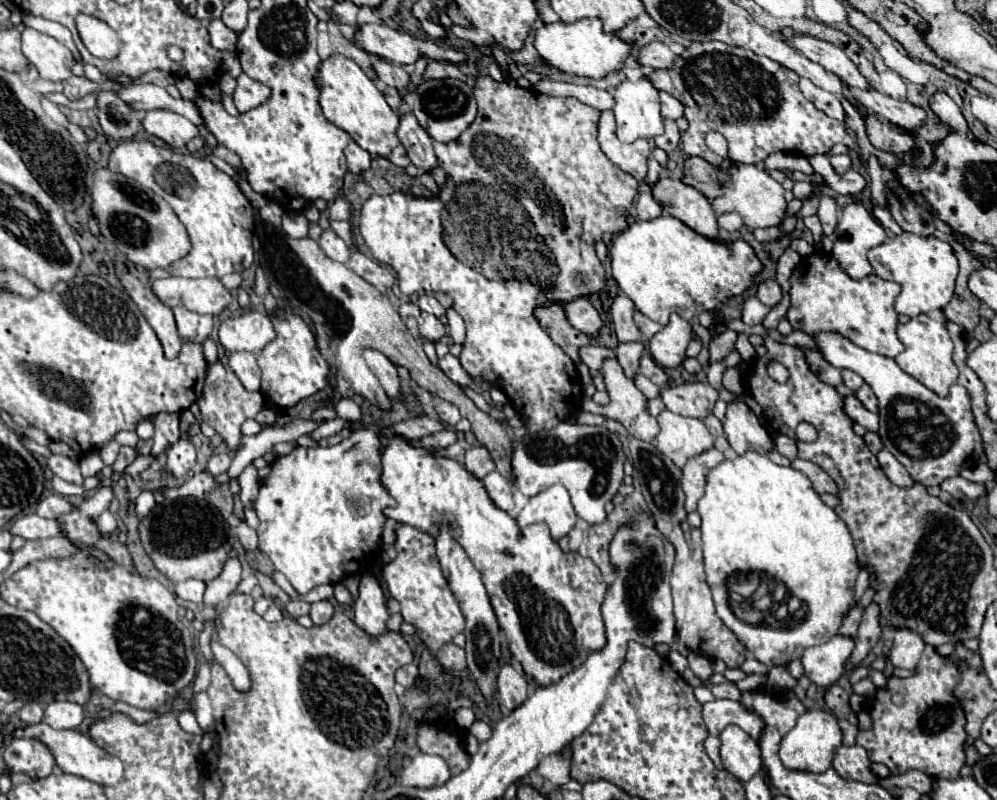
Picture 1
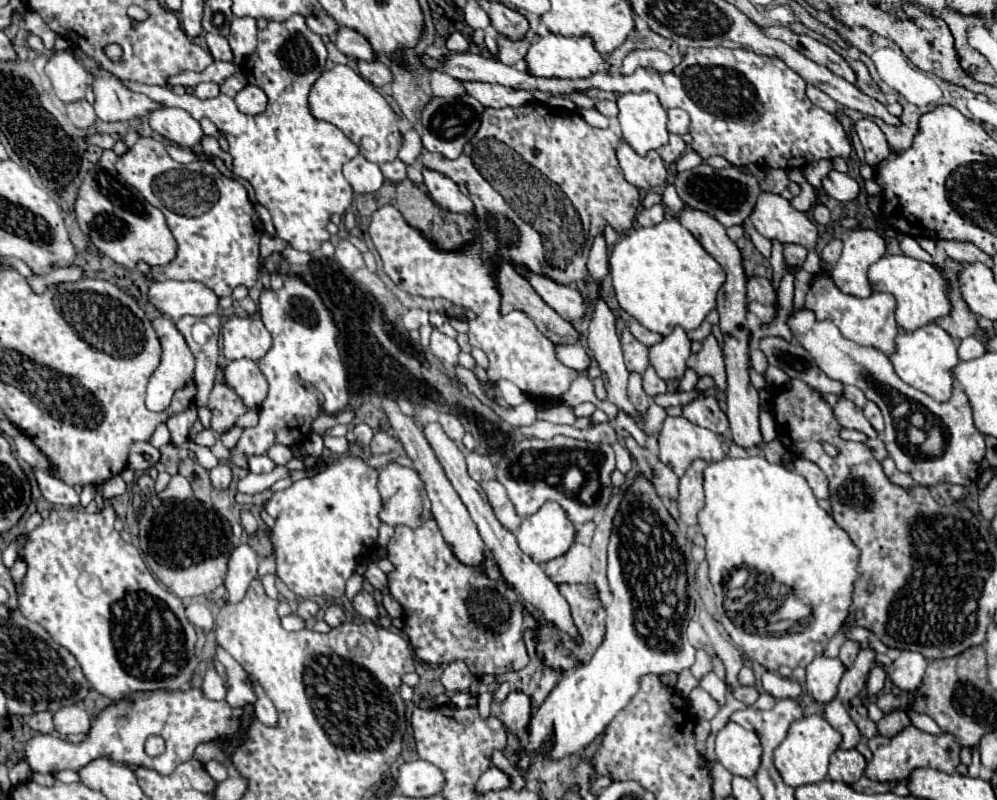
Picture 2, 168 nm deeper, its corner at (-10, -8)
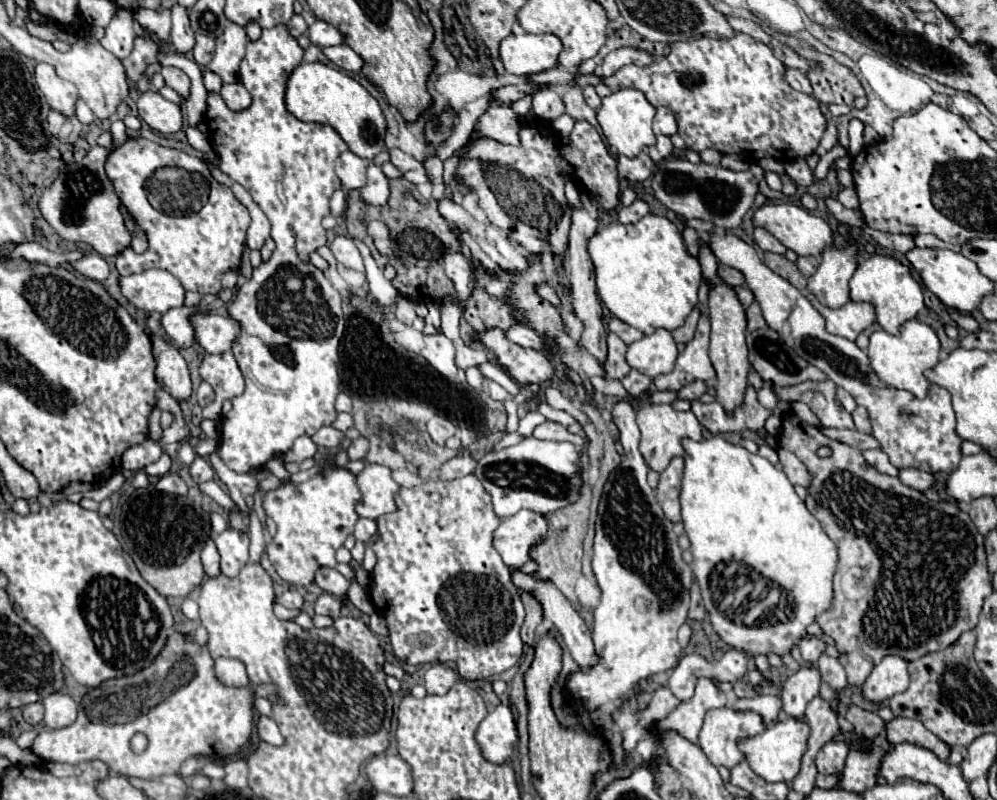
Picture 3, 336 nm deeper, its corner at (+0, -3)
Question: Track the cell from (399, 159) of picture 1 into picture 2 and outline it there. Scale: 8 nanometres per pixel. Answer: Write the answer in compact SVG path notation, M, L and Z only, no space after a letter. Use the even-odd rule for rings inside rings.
M400 159L382 163L380 169L382 169L382 175L384 175L392 185L398 185L400 181L406 179L406 165L404 165Z

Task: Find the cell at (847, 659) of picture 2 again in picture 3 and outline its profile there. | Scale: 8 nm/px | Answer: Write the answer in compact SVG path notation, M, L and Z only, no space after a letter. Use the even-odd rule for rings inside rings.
M822 654L820 660L818 660L818 670L822 672L822 678L836 690L844 690L848 686L848 680L846 680L846 672L840 664L838 658L832 658L828 654Z

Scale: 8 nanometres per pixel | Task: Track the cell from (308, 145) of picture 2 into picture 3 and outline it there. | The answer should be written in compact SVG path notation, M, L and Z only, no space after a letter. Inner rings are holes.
M280 24L264 28L256 42L248 42L246 56L240 64L240 82L252 94L252 104L242 112L232 112L219 93L208 92L206 100L204 116L206 122L212 124L212 146L220 158L220 170L250 192L254 202L268 216L272 224L272 238L276 242L272 258L260 268L254 268L254 276L238 288L232 304L228 306L230 316L242 324L242 336L234 342L232 352L244 374L246 390L242 396L232 400L232 410L222 420L218 456L238 474L262 468L266 460L288 452L298 436L312 436L318 428L330 426L336 418L334 400L340 392L338 344L344 334L342 298L332 284L322 278L322 272L306 262L304 250L308 250L310 240L324 238L326 244L326 230L320 222L330 214L330 196L340 188L340 180L334 174L334 160L338 154L348 150L348 146L332 126L302 122L288 112L284 102L286 86L290 74L300 66L302 56L304 48L290 34L288 26Z

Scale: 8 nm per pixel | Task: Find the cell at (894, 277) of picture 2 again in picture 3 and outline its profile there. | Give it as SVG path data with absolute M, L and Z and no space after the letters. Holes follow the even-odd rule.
M870 256L856 268L854 276L850 278L850 298L854 302L872 302L878 324L890 334L898 334L906 320L916 318L918 312L924 310L922 286L914 280L908 266L890 256Z

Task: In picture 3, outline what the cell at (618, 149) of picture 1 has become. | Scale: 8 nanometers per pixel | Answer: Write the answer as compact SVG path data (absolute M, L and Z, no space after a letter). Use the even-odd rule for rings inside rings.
M640 152L636 158L628 158L624 154L618 154L616 166L618 166L618 174L622 178L626 178L628 182L644 182L646 178L652 176L654 162L646 152Z

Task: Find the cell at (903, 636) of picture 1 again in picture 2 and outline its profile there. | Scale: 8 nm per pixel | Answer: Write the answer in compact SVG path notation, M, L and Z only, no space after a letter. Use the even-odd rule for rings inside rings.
M902 651L900 657L886 669L892 685L900 691L916 691L922 683L928 659L916 651Z

